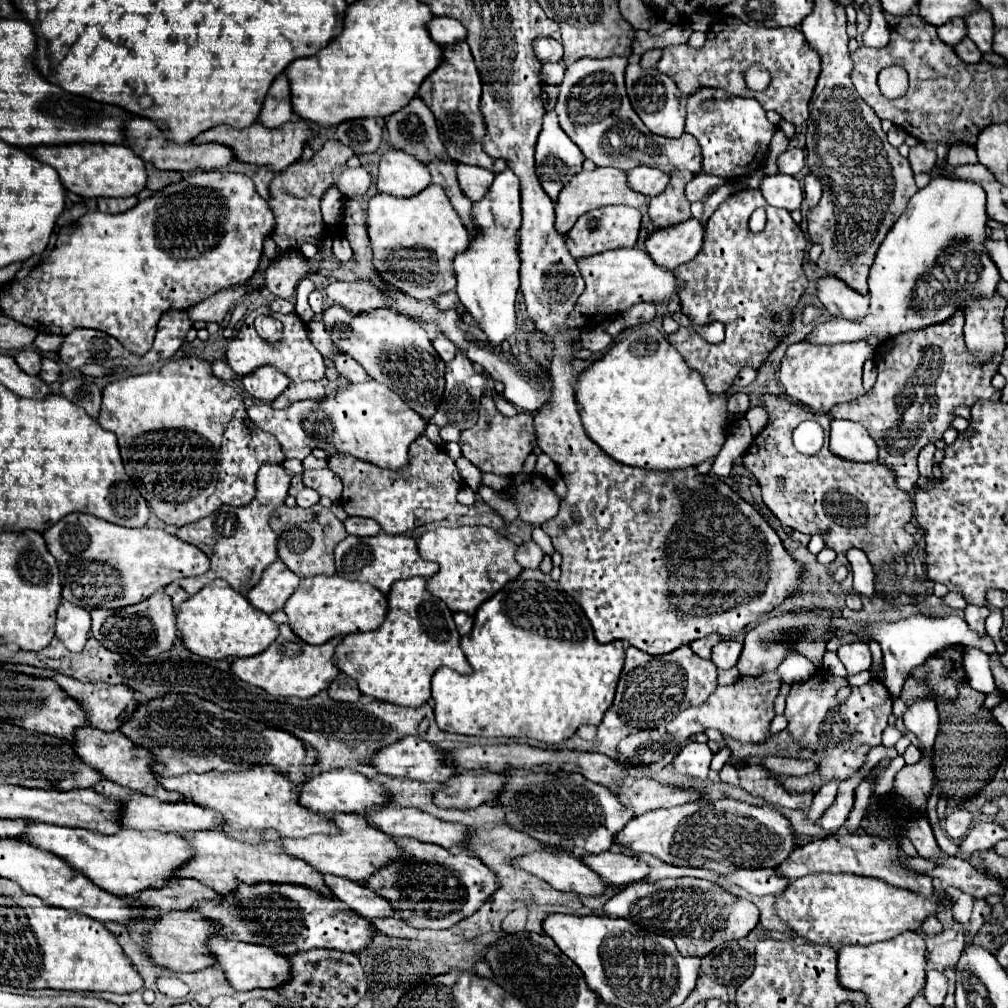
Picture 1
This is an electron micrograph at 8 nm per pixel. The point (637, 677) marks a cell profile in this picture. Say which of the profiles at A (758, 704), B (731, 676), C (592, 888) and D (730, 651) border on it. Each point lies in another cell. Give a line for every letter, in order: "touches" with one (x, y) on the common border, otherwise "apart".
A: touches (690, 707)
B: touches (716, 677)
C: apart
D: touches (714, 663)

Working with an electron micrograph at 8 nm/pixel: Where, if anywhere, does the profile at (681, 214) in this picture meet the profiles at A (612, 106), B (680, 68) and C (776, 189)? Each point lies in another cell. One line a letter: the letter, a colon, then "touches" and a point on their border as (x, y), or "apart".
A: touches (683, 170)
B: apart
C: apart

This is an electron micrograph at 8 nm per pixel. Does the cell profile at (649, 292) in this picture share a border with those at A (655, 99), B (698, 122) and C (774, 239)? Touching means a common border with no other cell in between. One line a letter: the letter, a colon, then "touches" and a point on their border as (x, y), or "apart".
A: apart
B: apart
C: touches (679, 281)

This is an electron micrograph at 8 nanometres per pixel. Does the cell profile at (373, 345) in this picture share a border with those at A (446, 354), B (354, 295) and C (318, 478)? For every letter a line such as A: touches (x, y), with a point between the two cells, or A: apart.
A: touches (437, 352)
B: touches (359, 312)
C: apart

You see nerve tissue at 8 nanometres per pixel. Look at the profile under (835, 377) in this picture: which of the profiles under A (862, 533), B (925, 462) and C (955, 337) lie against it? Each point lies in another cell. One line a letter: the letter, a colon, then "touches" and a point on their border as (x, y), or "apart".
A: touches (802, 404)
B: apart
C: touches (847, 401)

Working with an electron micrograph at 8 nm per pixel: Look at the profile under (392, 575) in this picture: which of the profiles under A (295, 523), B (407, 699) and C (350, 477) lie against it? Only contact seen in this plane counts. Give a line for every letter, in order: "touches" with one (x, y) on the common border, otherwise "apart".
A: touches (334, 553)
B: touches (405, 579)
C: touches (394, 534)

